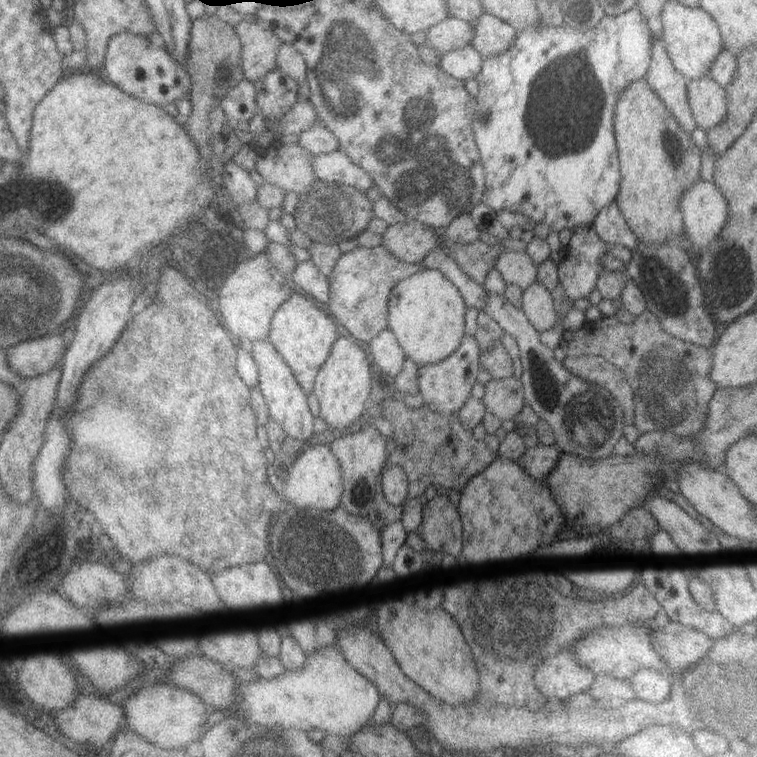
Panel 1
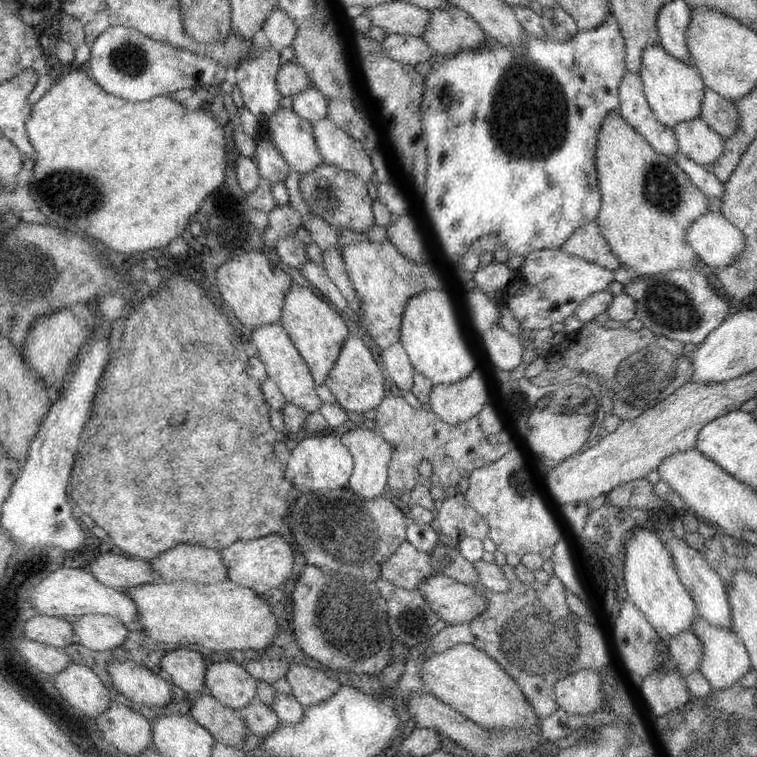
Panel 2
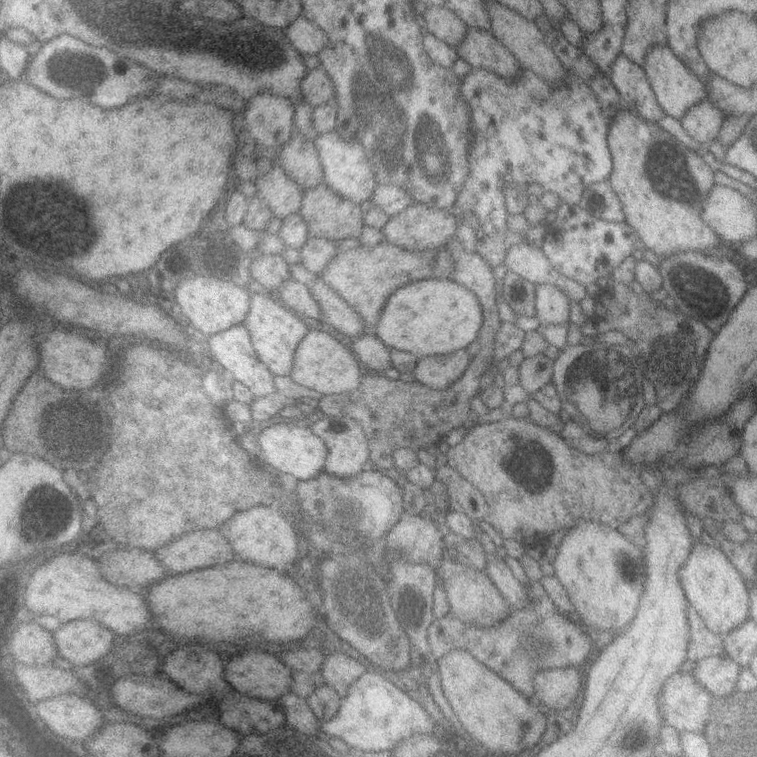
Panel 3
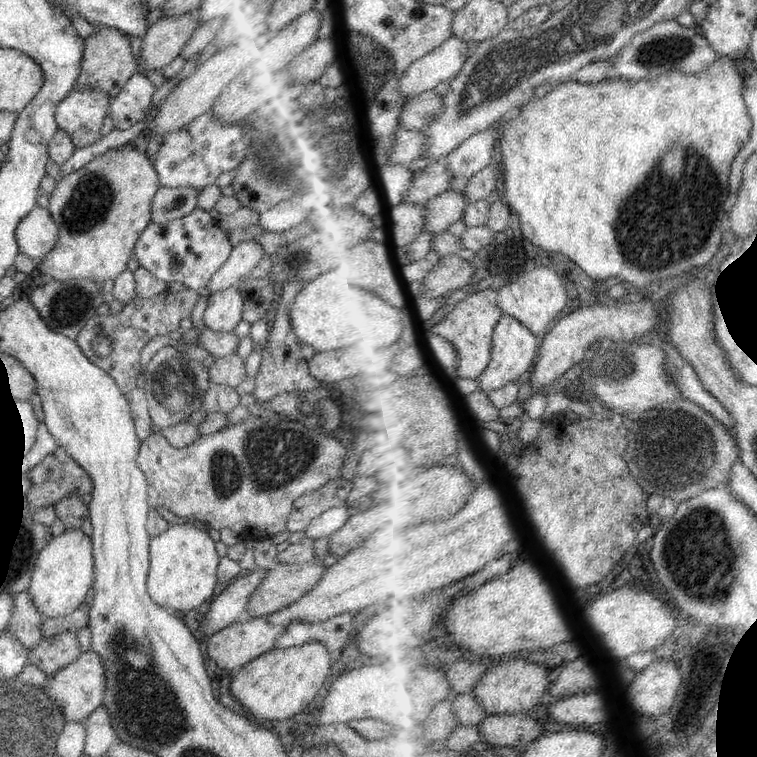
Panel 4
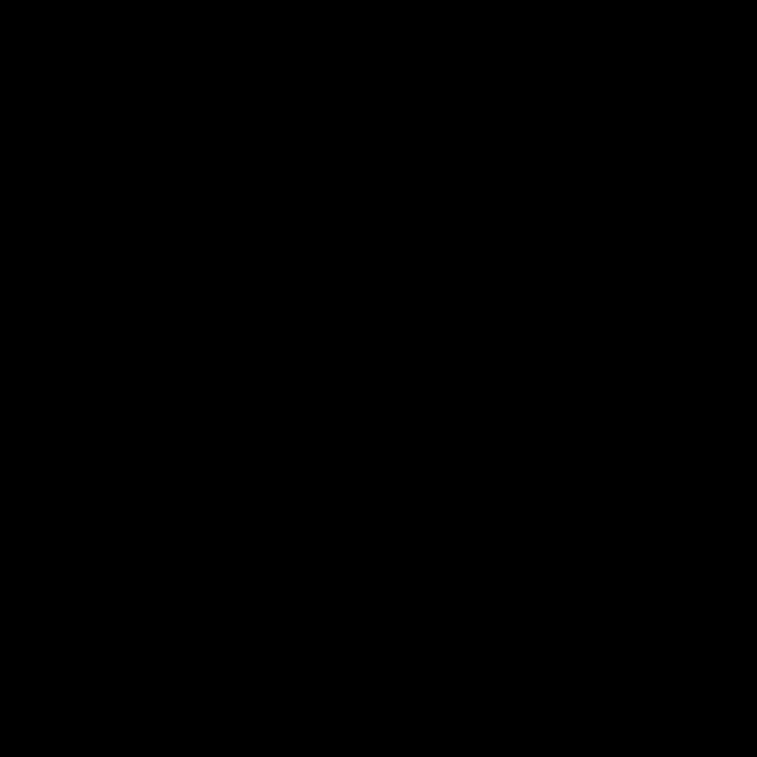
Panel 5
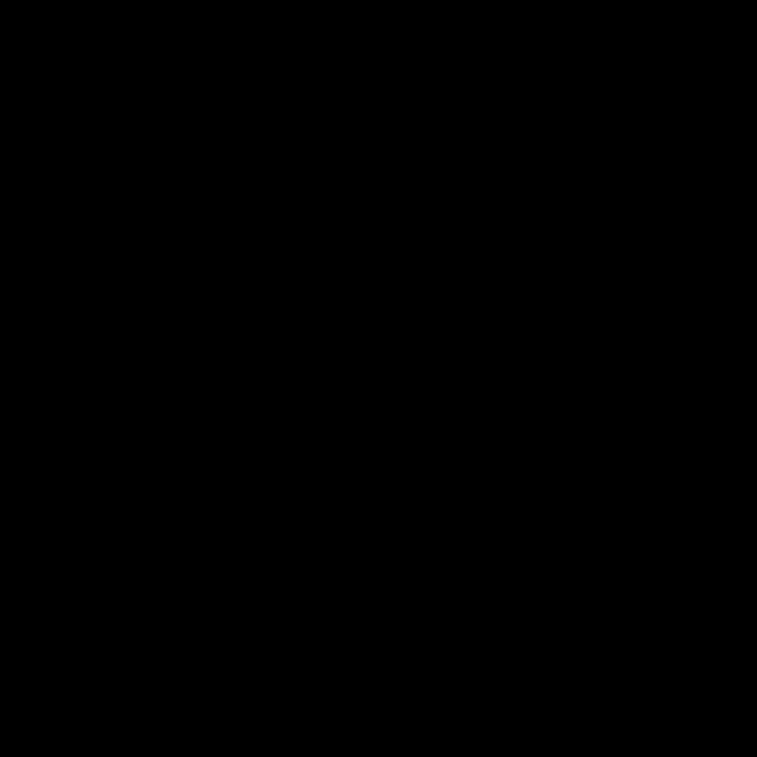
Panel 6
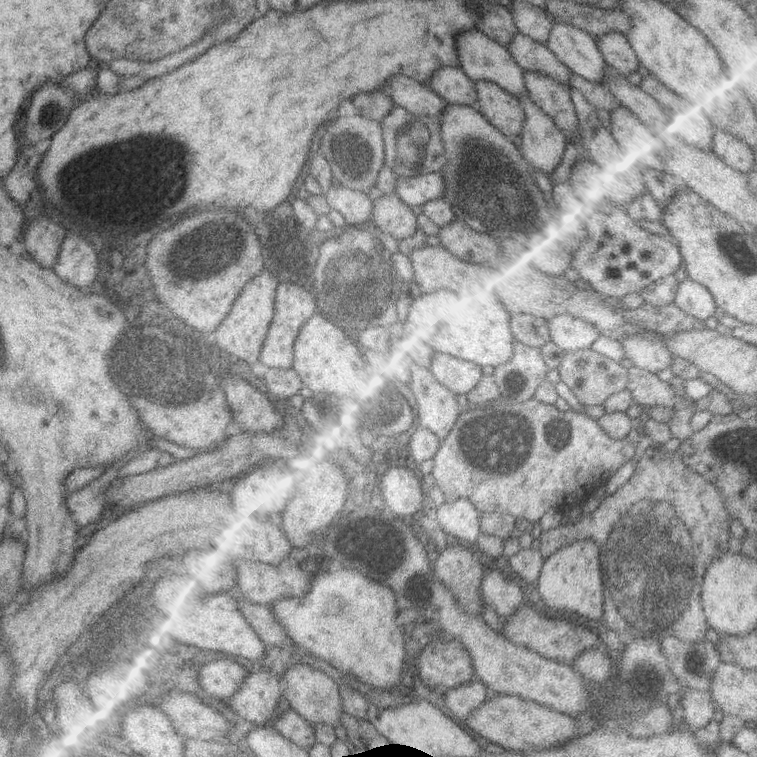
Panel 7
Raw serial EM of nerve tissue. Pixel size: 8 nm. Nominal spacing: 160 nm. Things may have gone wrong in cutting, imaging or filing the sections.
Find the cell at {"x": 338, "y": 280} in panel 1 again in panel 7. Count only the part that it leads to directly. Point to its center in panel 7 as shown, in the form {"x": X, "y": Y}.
{"x": 523, "y": 290}

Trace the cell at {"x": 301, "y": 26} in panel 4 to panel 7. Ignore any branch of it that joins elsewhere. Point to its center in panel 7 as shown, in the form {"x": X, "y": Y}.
{"x": 541, "y": 141}

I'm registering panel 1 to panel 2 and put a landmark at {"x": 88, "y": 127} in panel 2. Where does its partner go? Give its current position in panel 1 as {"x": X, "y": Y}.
{"x": 91, "y": 125}

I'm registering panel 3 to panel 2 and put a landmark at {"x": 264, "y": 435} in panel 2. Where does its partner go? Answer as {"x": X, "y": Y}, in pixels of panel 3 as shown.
{"x": 233, "y": 426}

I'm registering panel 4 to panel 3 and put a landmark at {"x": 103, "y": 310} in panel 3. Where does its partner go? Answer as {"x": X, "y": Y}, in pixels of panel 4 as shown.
{"x": 628, "y": 325}

